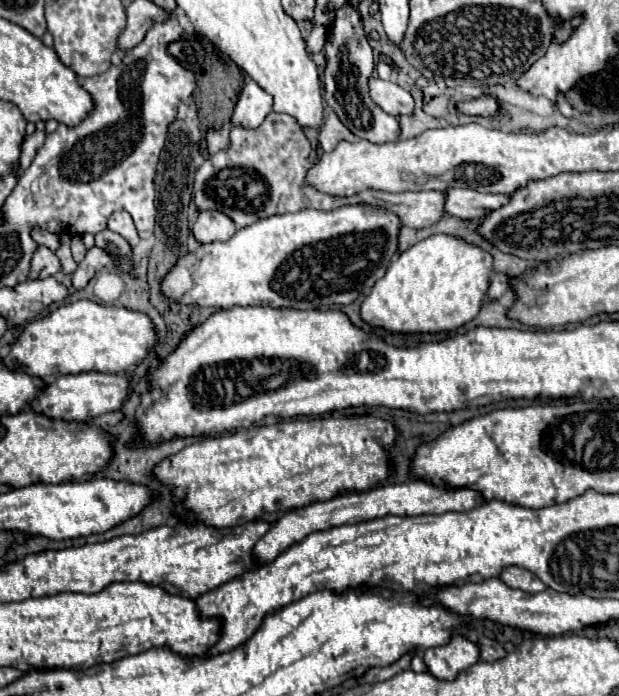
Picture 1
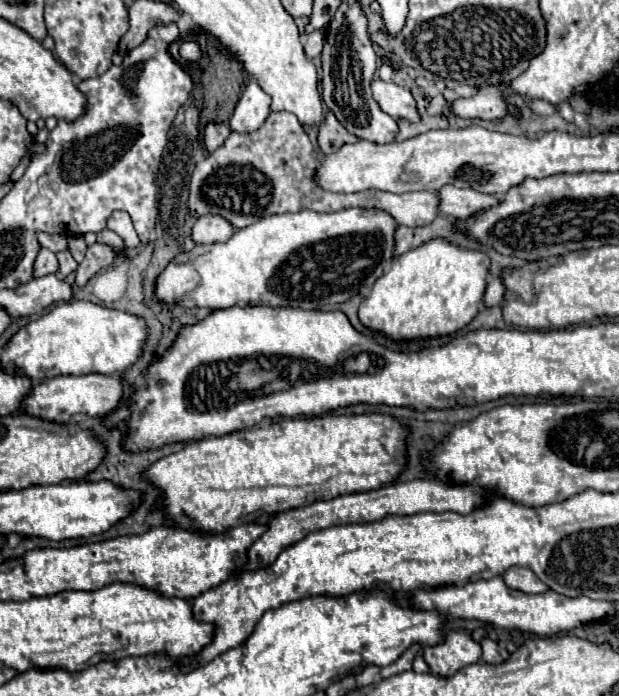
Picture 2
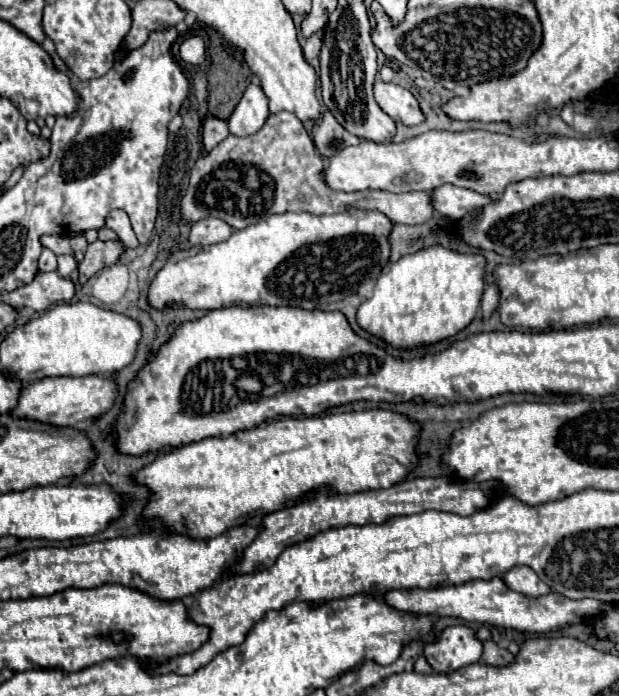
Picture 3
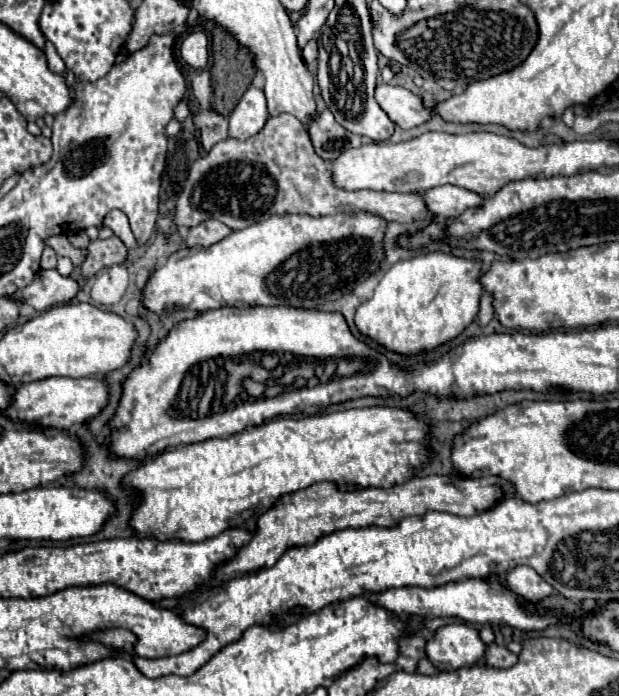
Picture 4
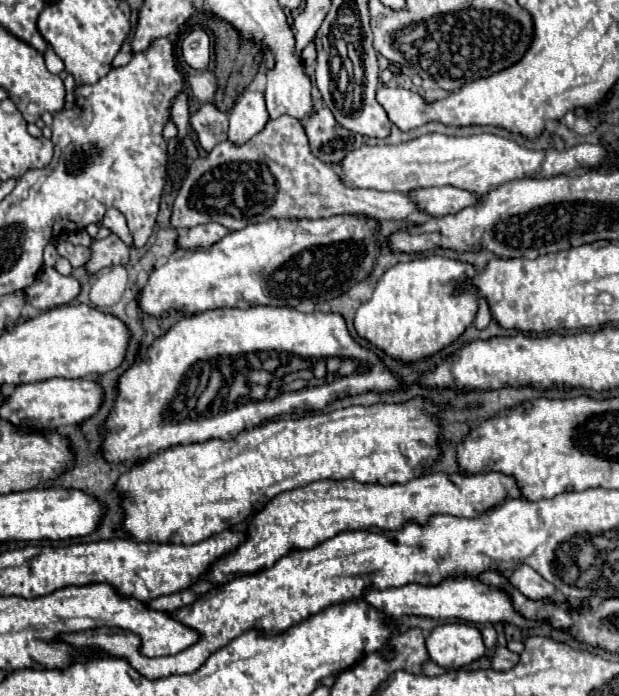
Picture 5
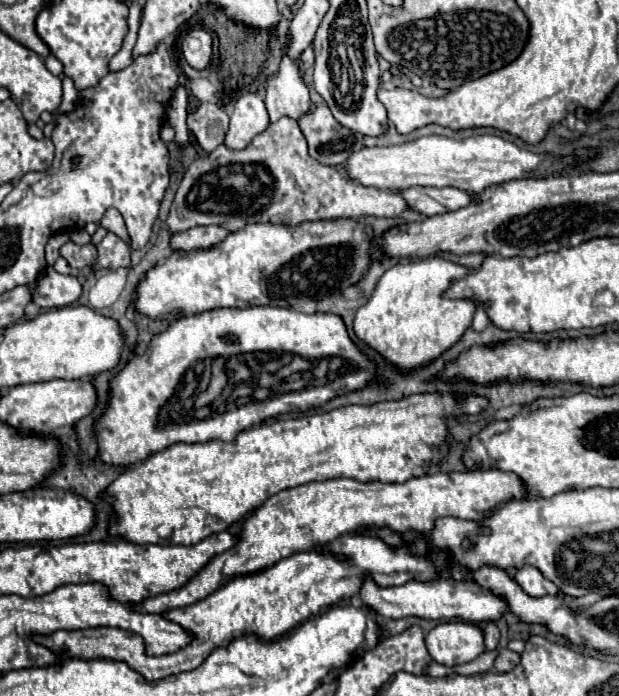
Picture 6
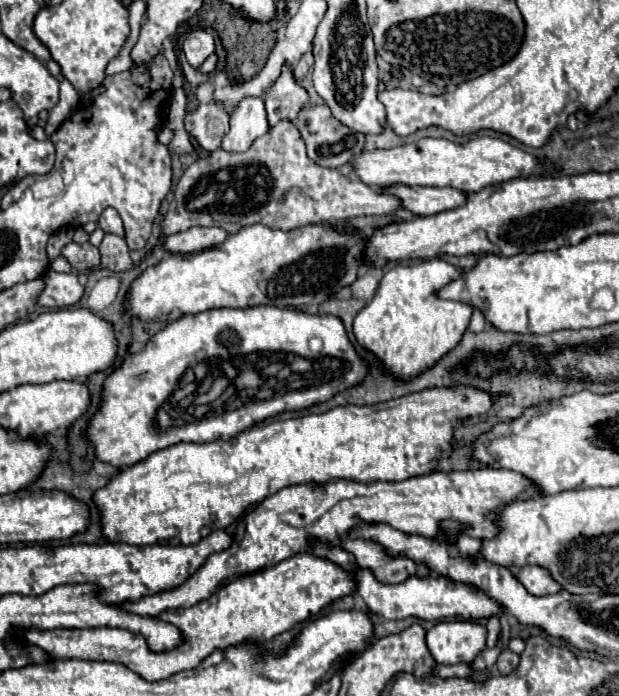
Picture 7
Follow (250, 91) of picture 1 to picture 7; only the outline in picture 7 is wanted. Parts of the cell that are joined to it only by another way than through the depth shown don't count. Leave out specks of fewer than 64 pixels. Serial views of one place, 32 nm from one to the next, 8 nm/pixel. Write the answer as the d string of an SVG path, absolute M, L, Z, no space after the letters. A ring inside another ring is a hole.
M246 96L230 114L230 132L222 140L222 148L232 152L248 150L250 144L266 130L268 118L264 110L264 98Z

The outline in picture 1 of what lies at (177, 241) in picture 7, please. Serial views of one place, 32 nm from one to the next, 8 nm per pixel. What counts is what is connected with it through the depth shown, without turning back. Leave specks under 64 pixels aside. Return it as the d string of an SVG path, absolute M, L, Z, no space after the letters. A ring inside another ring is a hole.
M200 212L196 224L194 224L194 238L202 244L210 242L224 242L236 232L236 224L224 216L224 212Z

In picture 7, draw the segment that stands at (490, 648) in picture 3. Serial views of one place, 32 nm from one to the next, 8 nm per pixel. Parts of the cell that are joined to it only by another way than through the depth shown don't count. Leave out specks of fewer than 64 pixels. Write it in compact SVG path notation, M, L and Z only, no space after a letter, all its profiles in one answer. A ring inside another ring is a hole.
M504 648L504 650L500 652L498 660L496 660L496 670L498 670L500 674L510 674L510 672L518 666L518 662L520 662L520 656L514 654L512 650Z

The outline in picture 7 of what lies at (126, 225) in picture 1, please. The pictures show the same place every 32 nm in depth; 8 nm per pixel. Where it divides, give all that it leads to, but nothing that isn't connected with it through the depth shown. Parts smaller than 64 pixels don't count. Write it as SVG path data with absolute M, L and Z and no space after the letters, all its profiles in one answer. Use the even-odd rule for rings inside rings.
M106 208L98 220L98 226L104 230L104 232L112 232L112 234L118 234L118 236L124 236L124 224L122 224L122 218L120 214L114 210L114 208Z

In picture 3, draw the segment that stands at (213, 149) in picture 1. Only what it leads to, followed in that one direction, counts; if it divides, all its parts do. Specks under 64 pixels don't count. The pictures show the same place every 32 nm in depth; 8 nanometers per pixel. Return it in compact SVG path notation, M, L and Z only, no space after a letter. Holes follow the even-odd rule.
M206 118L204 120L204 132L202 132L202 140L204 140L204 148L210 152L212 148L216 148L216 144L220 144L226 136L228 136L228 122L220 120L220 118Z

